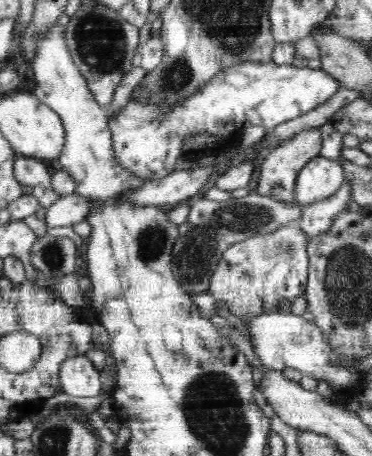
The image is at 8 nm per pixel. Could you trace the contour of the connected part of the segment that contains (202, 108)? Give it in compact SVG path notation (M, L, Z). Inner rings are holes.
M244 61L230 69L220 71L214 75L200 91L190 95L188 99L174 103L174 105L152 105L135 101L133 96L126 106L115 117L108 117L108 128L112 132L112 147L118 164L128 172L132 172L144 181L165 178L174 171L176 160L184 155L183 143L200 132L212 134L218 141L229 140L237 133L237 129L244 129L248 125L262 125L267 130L281 123L289 122L307 111L328 101L340 89L340 82L333 75L326 73L323 68L311 69L294 67L292 64L252 63Z

